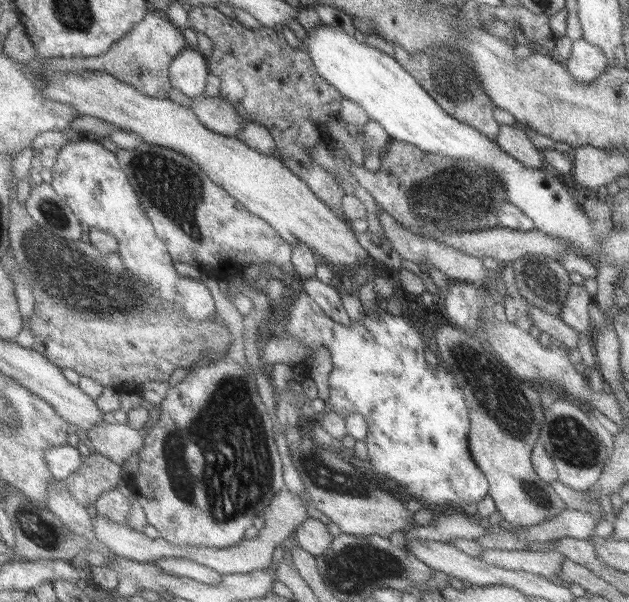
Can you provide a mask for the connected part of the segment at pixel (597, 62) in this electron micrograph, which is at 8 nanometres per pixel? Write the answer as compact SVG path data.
M580 38L571 43L568 61L563 63L563 67L577 83L588 83L608 65L600 49Z

